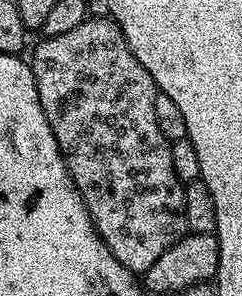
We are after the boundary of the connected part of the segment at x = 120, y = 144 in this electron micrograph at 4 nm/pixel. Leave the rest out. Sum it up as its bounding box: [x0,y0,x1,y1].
[30,16,188,276]

